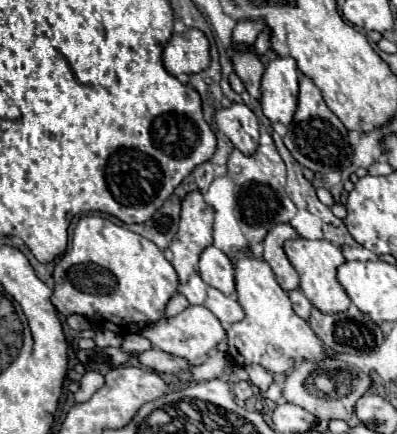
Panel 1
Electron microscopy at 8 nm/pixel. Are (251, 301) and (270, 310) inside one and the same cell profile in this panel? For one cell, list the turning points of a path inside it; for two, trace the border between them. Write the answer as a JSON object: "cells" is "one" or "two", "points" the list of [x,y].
{"cells":"one","points":[[260,306]]}

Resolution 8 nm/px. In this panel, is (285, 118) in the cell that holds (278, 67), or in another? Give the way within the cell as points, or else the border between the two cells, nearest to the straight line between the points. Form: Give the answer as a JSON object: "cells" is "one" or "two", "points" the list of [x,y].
{"cells":"one","points":[[275,78],[281,106],[288,112]]}

